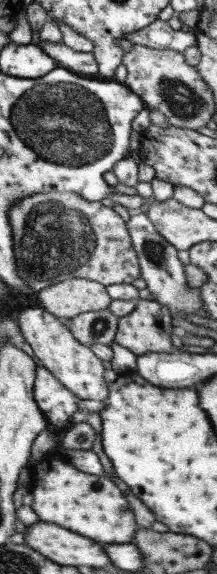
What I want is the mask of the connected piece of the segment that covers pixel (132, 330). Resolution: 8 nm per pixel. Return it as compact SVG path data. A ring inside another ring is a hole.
M138 299L136 306L117 320L113 342L135 356L168 353L172 350L170 320L166 306L154 300Z

